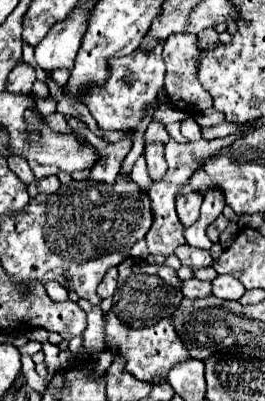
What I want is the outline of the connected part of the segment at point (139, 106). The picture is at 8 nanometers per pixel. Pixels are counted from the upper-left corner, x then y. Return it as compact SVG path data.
M156 45L156 49L148 53L134 51L126 57L114 57L112 61L108 61L108 65L112 65L108 81L100 89L92 89L88 97L80 97L80 101L88 107L102 131L132 131L144 115L144 105L154 103L158 91L164 85L162 45Z

